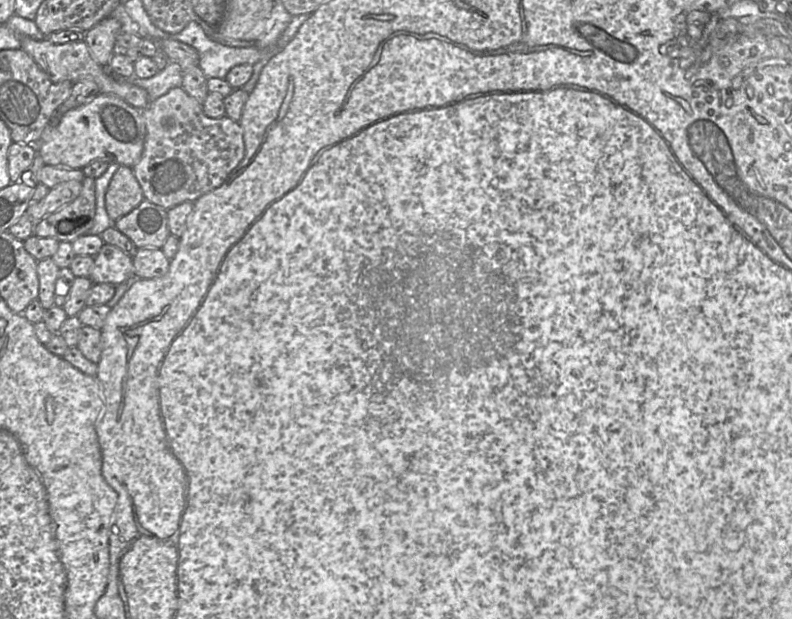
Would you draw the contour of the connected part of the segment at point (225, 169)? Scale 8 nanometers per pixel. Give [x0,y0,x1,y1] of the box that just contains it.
[132,87,245,209]

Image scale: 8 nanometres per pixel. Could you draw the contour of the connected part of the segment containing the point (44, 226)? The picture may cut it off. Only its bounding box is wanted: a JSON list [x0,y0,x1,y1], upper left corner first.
[32,177,96,242]

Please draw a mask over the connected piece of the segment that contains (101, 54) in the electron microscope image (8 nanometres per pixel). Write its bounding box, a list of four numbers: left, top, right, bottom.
[83,16,121,66]

